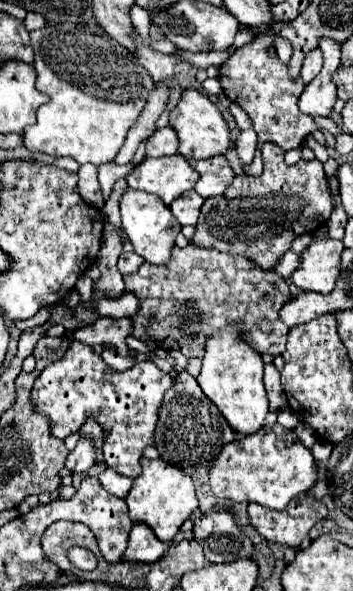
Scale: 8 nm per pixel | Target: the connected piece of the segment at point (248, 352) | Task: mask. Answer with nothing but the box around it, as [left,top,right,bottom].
[197,328,269,436]

